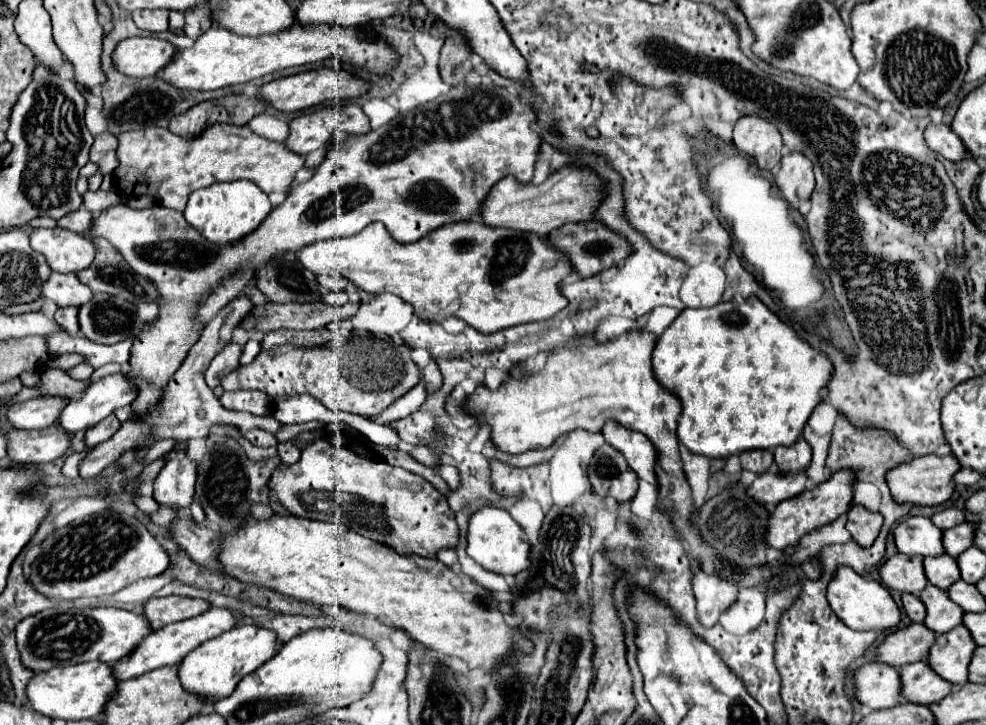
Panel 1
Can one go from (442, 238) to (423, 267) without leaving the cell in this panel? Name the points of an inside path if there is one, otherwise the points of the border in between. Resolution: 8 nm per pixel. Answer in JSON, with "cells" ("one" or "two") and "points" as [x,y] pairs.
{"cells":"one","points":[[433,255]]}

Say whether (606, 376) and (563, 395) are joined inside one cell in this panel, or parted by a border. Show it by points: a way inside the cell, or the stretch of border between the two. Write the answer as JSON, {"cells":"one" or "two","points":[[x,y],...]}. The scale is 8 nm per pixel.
{"cells":"one","points":[[586,389]]}

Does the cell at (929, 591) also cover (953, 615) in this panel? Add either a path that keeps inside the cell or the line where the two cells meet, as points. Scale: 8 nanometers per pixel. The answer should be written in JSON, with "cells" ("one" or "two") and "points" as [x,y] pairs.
{"cells":"one","points":[[941,602]]}

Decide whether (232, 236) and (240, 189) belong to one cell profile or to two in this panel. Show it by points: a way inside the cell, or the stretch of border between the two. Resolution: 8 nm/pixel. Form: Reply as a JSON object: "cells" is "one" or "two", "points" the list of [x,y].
{"cells":"one","points":[[236,220]]}

